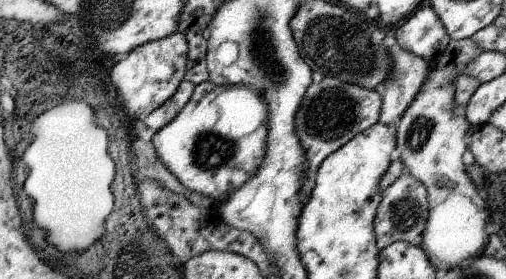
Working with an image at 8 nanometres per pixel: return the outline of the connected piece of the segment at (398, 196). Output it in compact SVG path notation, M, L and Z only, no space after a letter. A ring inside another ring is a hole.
M404 172L392 186L388 186L382 192L382 202L378 206L376 220L374 220L376 248L382 252L382 250L386 250L386 246L392 246L394 242L408 242L408 244L418 248L422 244L422 234L426 230L428 220L430 220L428 192L418 182L418 178Z

